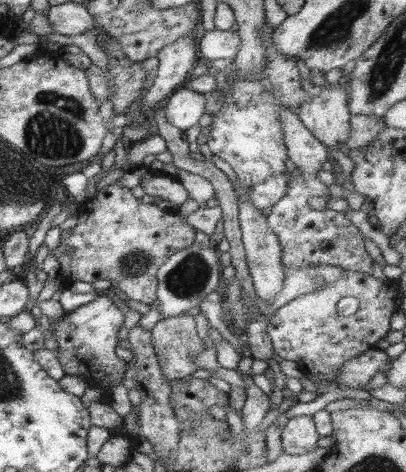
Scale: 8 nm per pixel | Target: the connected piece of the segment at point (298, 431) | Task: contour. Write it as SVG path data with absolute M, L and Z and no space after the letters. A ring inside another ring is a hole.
M312 416L288 418L288 422L282 426L280 432L282 432L280 440L282 440L284 454L300 456L306 452L314 452L318 448L316 440L320 440L320 436L314 430Z

